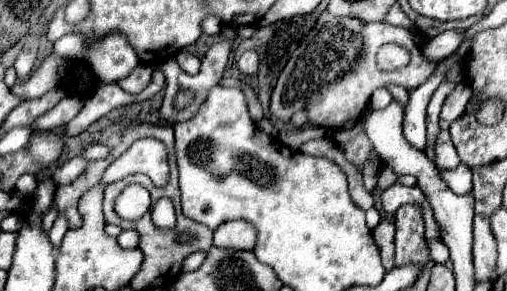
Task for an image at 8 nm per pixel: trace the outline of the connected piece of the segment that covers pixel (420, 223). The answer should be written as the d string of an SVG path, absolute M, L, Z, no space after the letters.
M402 205L394 217L395 267L434 265L424 237L424 219L420 205Z

